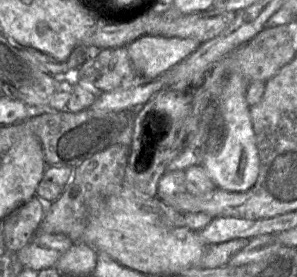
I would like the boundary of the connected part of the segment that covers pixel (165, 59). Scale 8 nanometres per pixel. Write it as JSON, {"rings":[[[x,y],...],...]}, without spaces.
{"rings":[[[144,35],[126,47],[138,75],[156,79],[187,58],[201,45],[193,38]]]}

